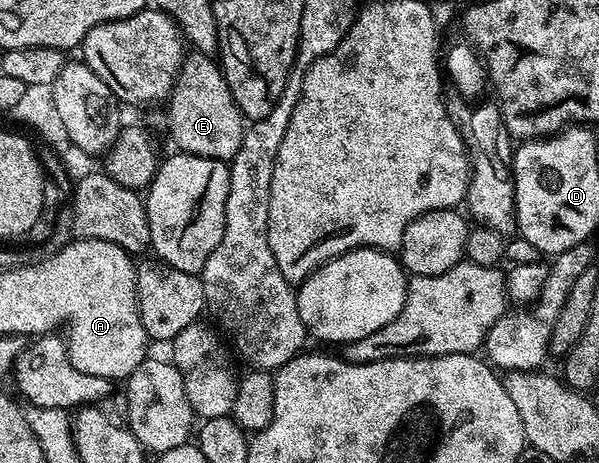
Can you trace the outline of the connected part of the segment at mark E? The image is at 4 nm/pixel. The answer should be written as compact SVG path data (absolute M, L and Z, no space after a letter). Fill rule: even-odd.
M190 53L183 58L168 106L170 135L179 152L223 161L233 159L236 149L240 149L244 116L228 89L221 66L211 56Z

